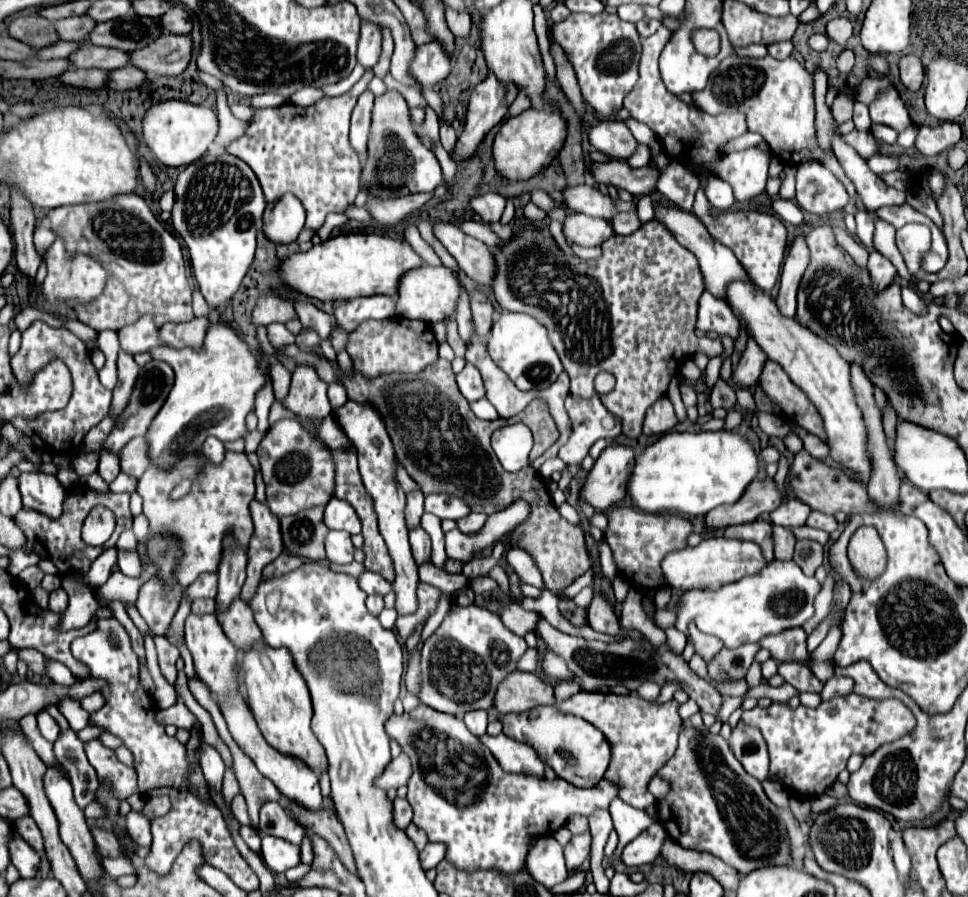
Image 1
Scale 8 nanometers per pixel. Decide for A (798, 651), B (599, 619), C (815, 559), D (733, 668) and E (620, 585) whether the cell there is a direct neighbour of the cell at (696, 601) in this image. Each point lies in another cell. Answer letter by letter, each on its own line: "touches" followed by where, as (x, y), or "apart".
A: touches (779, 632)
B: apart
C: touches (801, 568)
D: touches (740, 645)
E: apart

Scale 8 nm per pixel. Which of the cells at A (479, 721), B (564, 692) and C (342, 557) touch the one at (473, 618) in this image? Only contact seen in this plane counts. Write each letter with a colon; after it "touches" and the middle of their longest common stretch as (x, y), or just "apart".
A: touches (476, 709)
B: apart
C: apart

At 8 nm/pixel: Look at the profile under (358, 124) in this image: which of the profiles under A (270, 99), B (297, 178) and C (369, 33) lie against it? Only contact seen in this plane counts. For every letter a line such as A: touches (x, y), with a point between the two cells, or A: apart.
A: apart
B: touches (349, 124)
C: apart

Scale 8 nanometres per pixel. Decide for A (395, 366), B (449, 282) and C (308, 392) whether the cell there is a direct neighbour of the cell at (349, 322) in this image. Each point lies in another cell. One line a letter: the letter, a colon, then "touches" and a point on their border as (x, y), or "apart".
A: touches (371, 318)
B: touches (395, 306)
C: apart

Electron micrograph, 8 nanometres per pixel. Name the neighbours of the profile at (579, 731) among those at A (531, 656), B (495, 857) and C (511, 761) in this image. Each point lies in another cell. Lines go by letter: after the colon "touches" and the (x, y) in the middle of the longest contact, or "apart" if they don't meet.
A: apart
B: touches (579, 786)
C: touches (526, 744)

